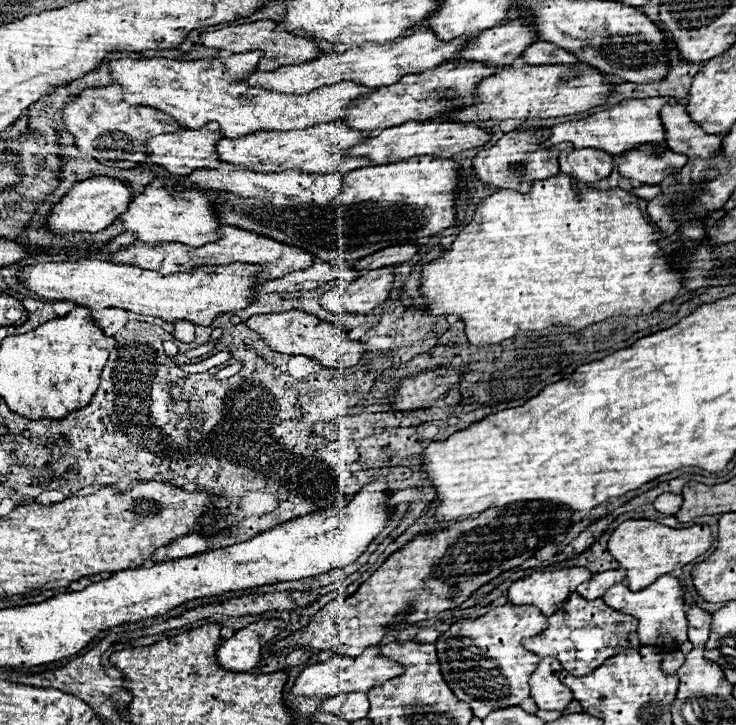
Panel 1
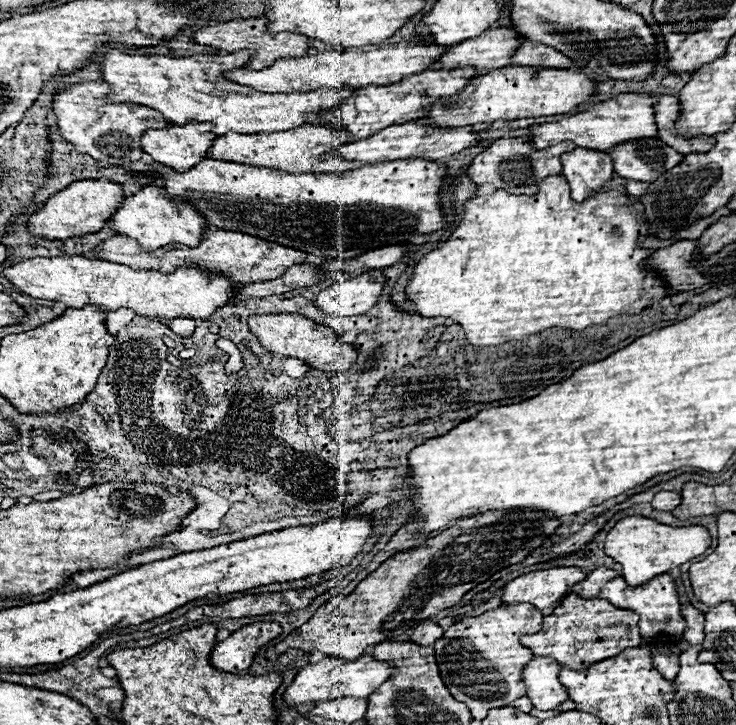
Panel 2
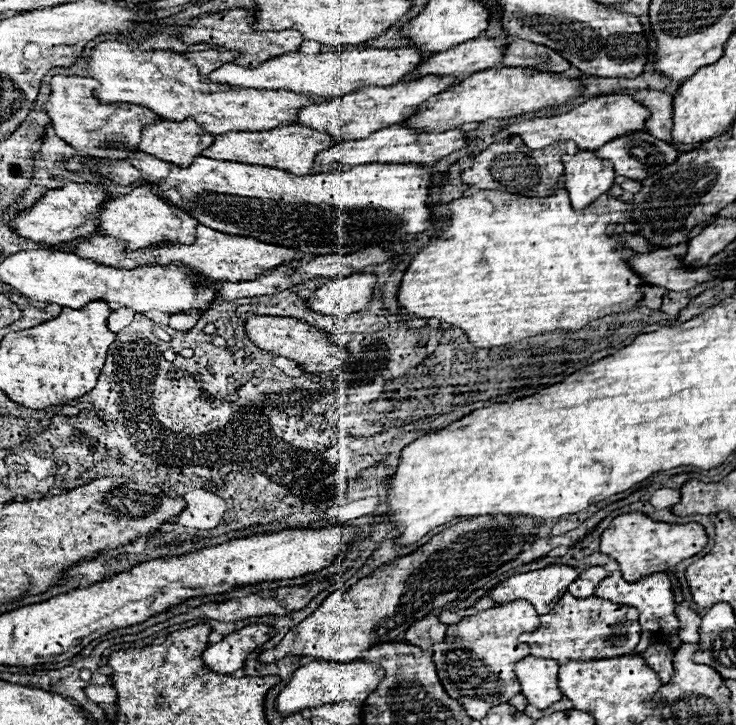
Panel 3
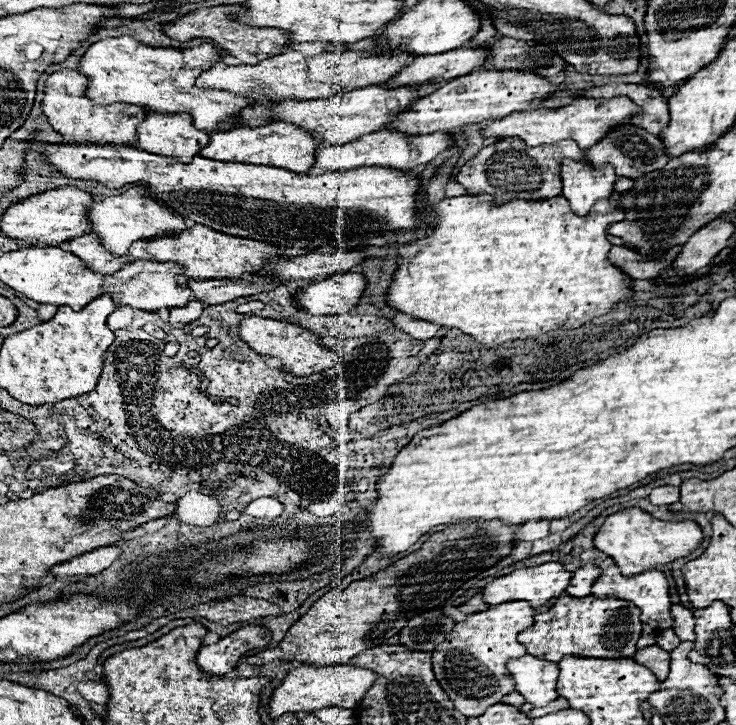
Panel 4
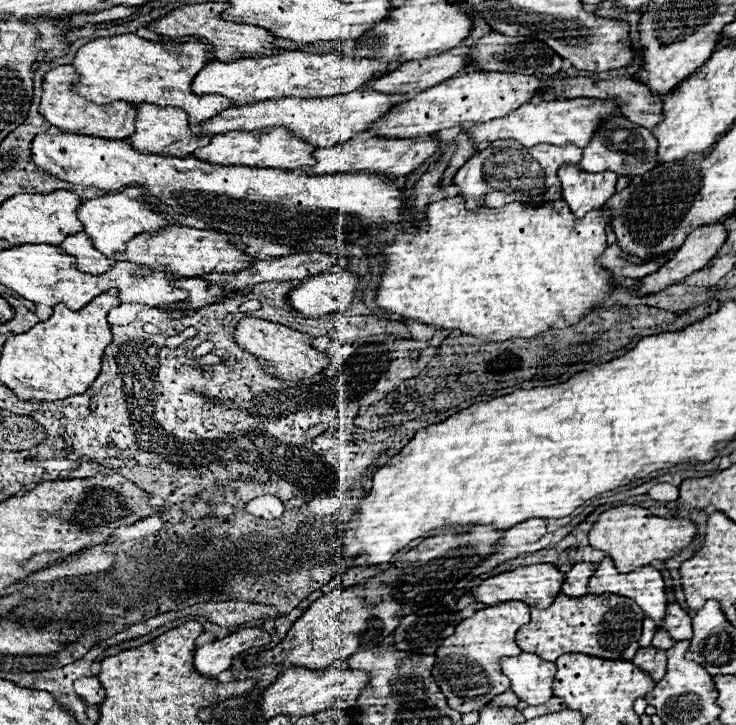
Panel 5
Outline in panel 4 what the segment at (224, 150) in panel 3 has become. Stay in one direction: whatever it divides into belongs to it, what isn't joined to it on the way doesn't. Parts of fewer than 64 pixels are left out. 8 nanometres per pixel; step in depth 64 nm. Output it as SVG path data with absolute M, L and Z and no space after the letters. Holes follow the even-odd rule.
M274 122L260 128L234 128L230 132L216 132L210 138L210 144L198 152L202 158L218 162L242 162L242 164L260 164L260 166L278 166L290 172L306 174L314 166L316 140L302 132L302 128L292 128L286 122Z

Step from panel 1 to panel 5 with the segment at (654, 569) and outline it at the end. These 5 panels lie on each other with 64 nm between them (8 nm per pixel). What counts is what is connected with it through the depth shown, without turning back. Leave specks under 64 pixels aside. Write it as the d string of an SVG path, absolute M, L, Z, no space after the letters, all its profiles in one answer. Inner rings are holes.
M634 504L614 506L602 512L592 530L588 532L590 546L606 552L614 560L614 566L620 572L632 572L634 568L646 566L654 560L668 560L680 550L688 548L694 536L696 536L696 526L692 520L652 516L650 510Z

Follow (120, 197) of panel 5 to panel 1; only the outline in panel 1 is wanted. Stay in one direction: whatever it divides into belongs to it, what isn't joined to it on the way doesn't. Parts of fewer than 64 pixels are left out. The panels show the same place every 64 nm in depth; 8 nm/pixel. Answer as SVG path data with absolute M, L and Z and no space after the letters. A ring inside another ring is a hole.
M156 178L150 182L142 194L138 194L128 210L118 216L118 222L126 232L134 232L140 242L146 244L186 244L190 248L200 248L200 244L208 244L216 240L218 220L214 220L214 210L210 208L210 198L198 188L184 188L184 192L174 192L174 178Z

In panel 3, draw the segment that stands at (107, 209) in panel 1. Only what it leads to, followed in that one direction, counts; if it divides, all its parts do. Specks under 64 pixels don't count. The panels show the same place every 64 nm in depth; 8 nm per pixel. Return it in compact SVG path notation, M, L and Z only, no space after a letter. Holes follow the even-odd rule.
M70 182L58 190L46 192L46 196L38 198L38 202L34 202L32 208L26 208L18 212L16 216L12 216L8 224L14 230L14 234L22 238L56 246L62 242L70 242L70 240L94 234L98 228L98 210L102 208L106 200L108 200L108 194L102 186Z

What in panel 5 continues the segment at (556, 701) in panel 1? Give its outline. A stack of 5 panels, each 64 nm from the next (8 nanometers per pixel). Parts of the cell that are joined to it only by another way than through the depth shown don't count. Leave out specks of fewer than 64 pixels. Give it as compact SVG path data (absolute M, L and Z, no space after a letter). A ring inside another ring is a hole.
M522 652L520 656L504 656L500 668L510 678L510 690L526 704L538 706L552 698L550 680L554 680L554 664L532 652Z

